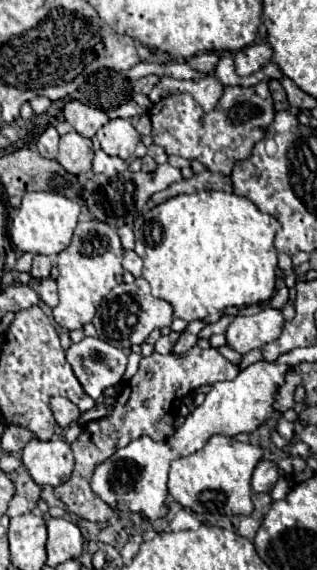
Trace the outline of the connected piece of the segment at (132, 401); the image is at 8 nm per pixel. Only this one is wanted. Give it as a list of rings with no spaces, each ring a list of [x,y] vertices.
[[[194,346],[192,350],[188,350],[182,356],[176,354],[150,354],[146,358],[142,358],[138,372],[134,374],[134,378],[124,384],[120,396],[116,398],[114,404],[114,412],[110,416],[104,416],[98,420],[88,422],[82,428],[82,434],[78,436],[76,442],[72,442],[72,452],[74,452],[74,460],[76,466],[70,474],[70,478],[62,484],[54,488],[54,496],[60,498],[68,512],[76,514],[78,518],[90,520],[90,522],[106,522],[110,518],[114,518],[118,512],[112,506],[106,506],[106,502],[102,502],[102,498],[98,498],[92,488],[90,488],[90,478],[94,474],[94,468],[104,462],[106,458],[110,458],[114,454],[114,450],[130,444],[132,440],[140,438],[142,434],[150,436],[156,442],[164,442],[168,436],[174,434],[174,406],[178,406],[182,402],[182,398],[186,394],[190,394],[192,390],[196,390],[198,386],[204,384],[214,384],[220,380],[234,380],[238,376],[238,366],[228,362],[216,348],[208,348],[202,350],[198,346]]]

